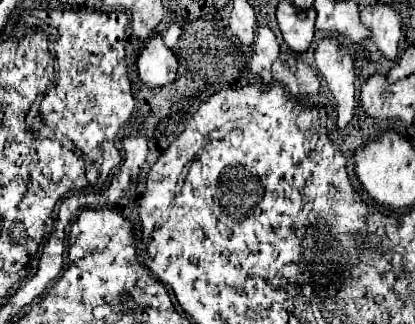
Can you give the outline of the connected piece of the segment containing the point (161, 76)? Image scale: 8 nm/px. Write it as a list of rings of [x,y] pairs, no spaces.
[[[152,36],[138,58],[138,76],[148,88],[164,86],[176,80],[176,54],[164,44],[160,36]]]

